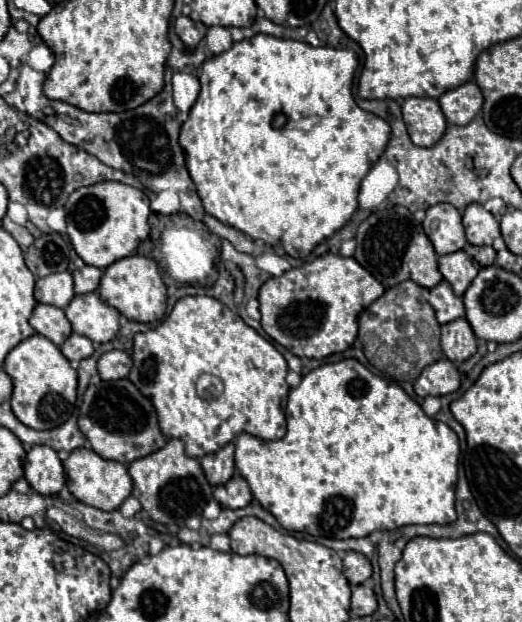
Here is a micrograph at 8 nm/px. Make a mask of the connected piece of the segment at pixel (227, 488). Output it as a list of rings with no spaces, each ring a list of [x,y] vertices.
[[[235,474],[229,482],[217,486],[213,496],[223,508],[231,508],[231,510],[245,508],[253,498],[251,488],[247,486],[247,482],[245,482],[245,478],[241,474]]]

